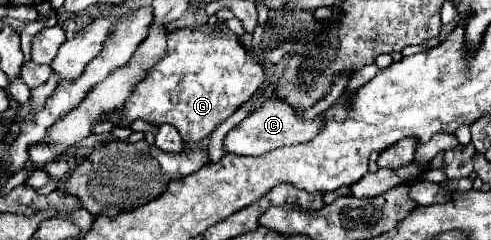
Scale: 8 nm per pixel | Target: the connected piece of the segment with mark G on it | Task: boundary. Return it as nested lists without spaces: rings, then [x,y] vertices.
[[[177,28],[167,32],[167,40],[169,44],[165,58],[159,58],[159,62],[151,68],[151,74],[147,74],[147,78],[143,78],[143,82],[135,86],[131,98],[127,100],[127,106],[119,110],[119,114],[105,114],[103,120],[123,128],[131,126],[137,118],[157,126],[171,124],[179,130],[185,142],[197,142],[207,138],[223,120],[227,120],[241,104],[245,104],[257,92],[261,82],[265,80],[265,68],[247,54],[239,38],[231,32],[221,32],[215,36],[215,30]]]

